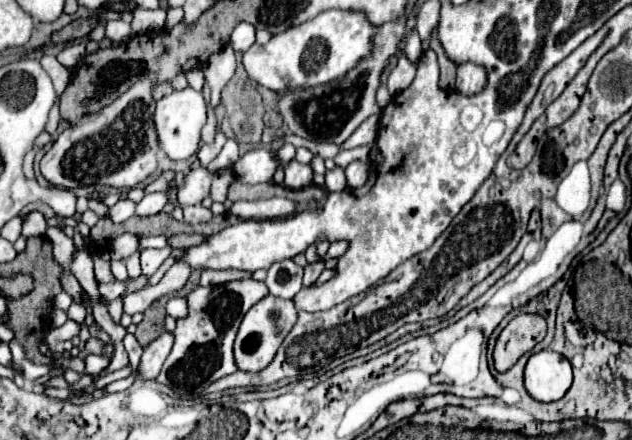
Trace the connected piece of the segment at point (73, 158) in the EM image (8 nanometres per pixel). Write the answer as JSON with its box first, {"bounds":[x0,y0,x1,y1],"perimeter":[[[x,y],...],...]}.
{"bounds":[41,76,157,190],"perimeter":[[[151,76],[139,80],[121,98],[105,106],[99,114],[83,116],[67,128],[41,160],[41,174],[55,186],[73,190],[83,184],[103,184],[113,188],[133,188],[157,168],[157,134],[153,128]]]}

